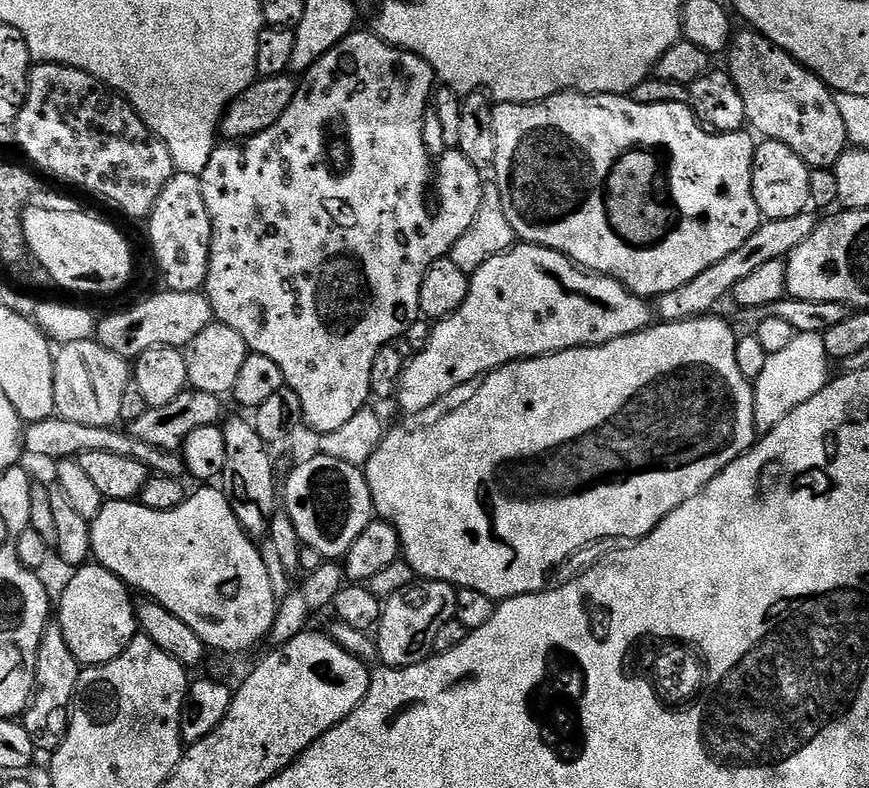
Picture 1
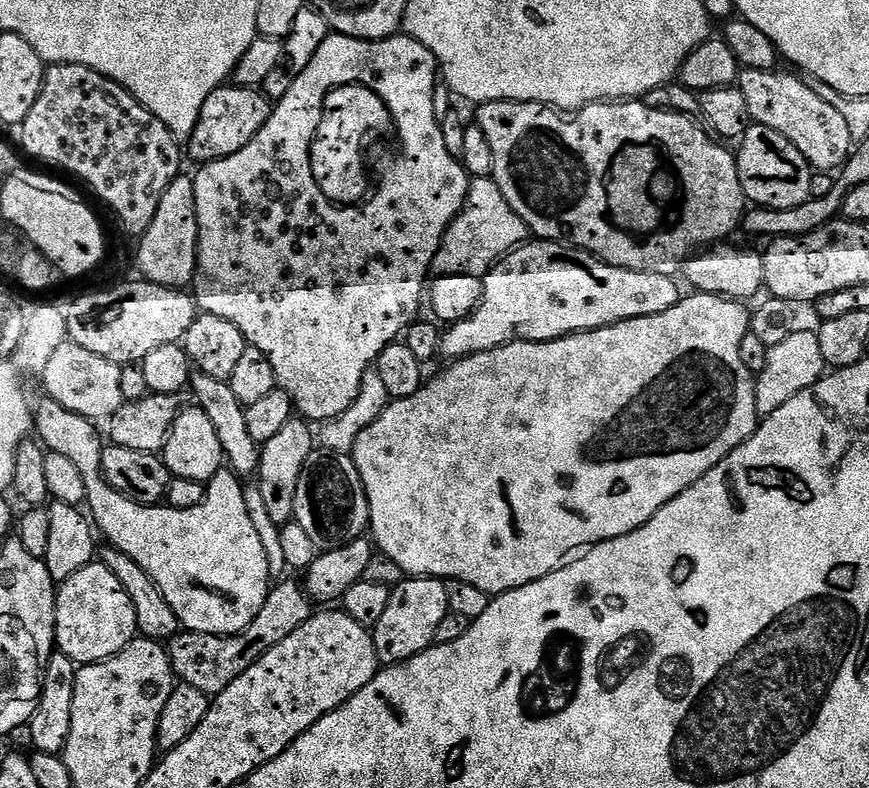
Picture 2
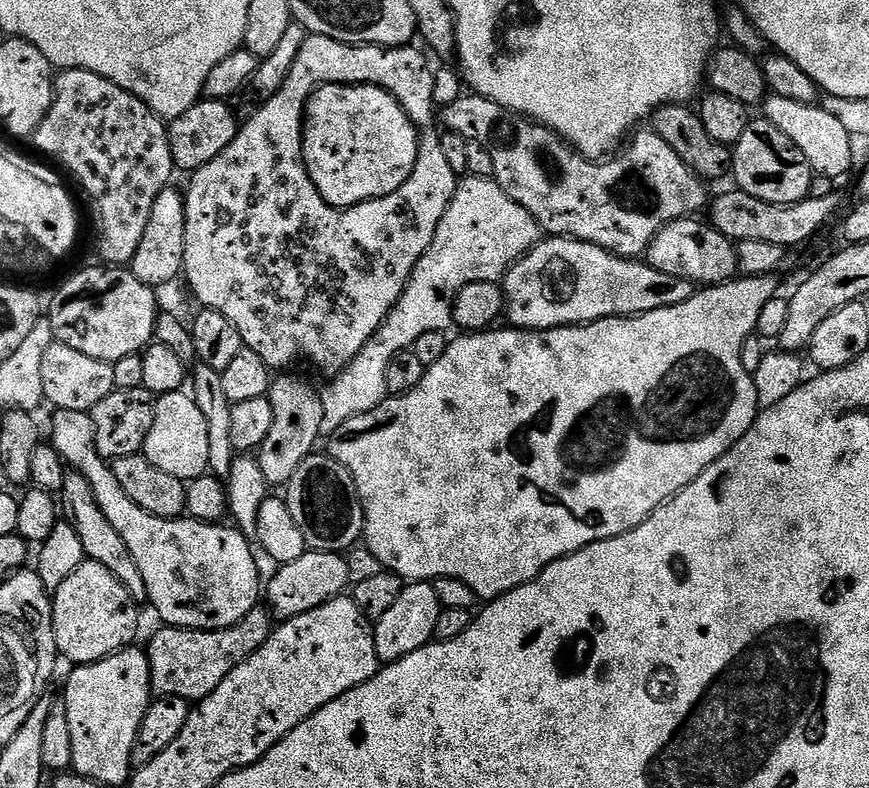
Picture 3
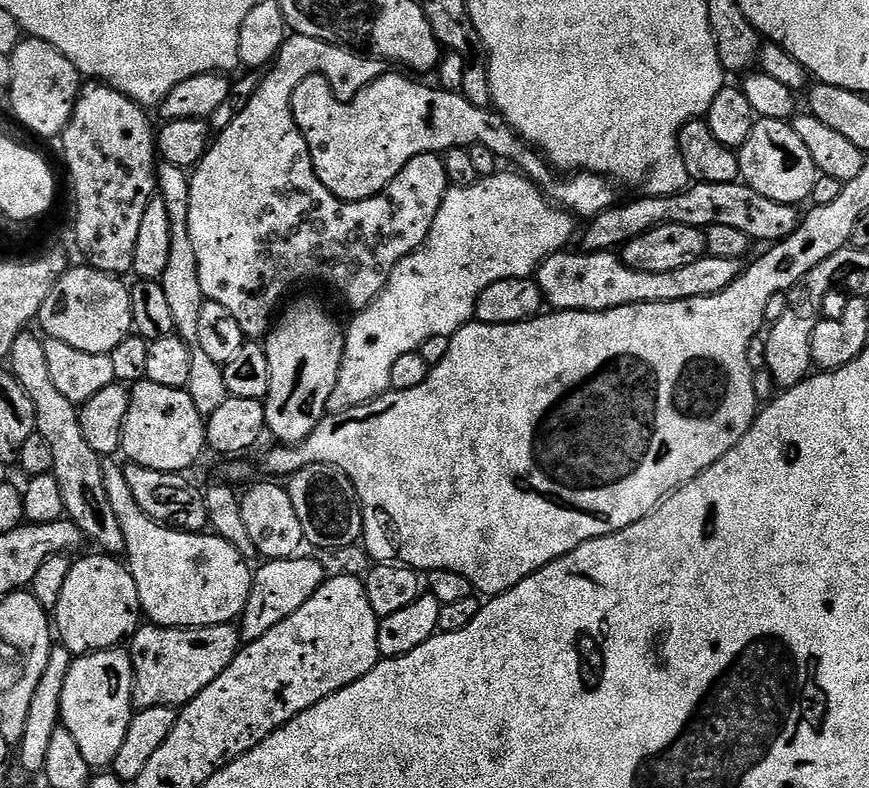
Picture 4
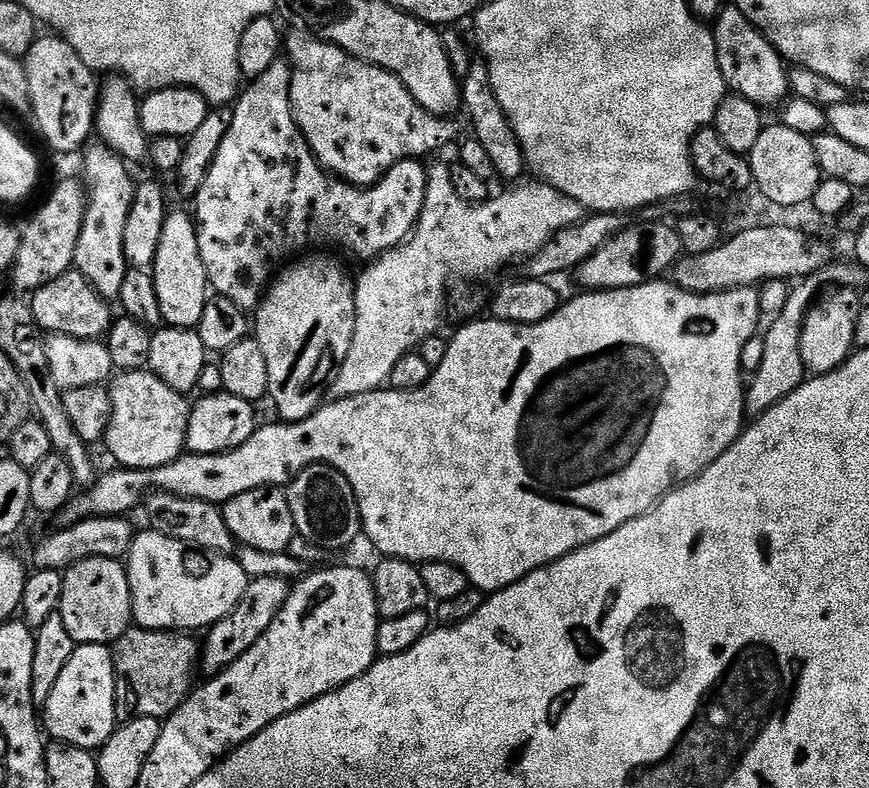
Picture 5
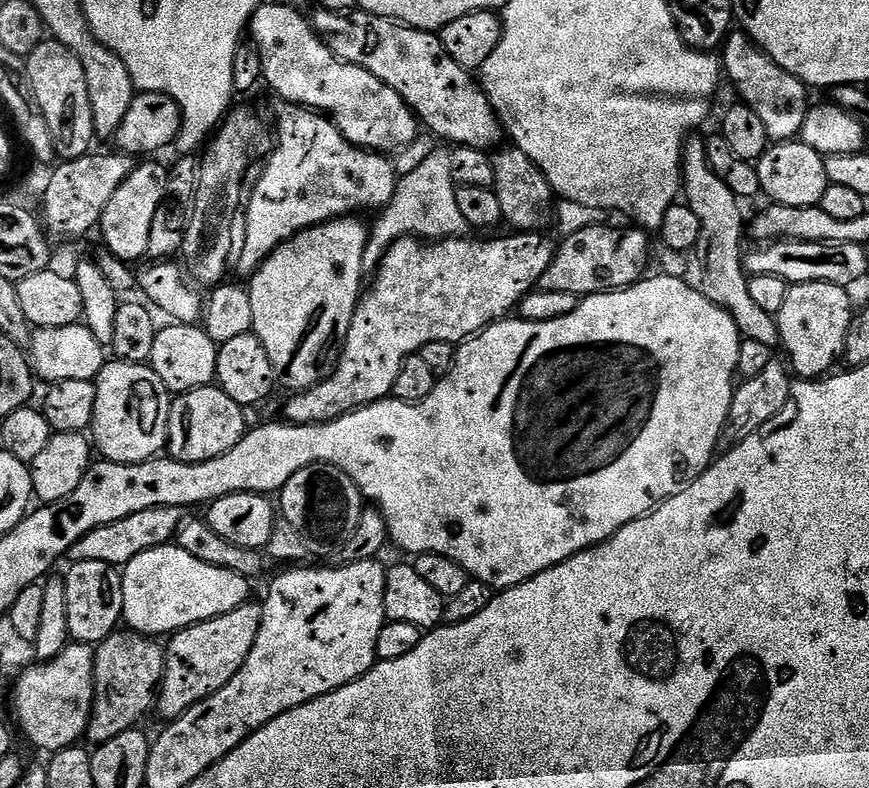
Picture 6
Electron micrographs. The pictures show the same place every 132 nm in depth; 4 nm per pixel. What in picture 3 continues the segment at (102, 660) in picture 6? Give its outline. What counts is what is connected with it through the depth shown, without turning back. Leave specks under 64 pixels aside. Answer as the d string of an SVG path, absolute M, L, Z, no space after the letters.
M257 606L246 614L234 626L229 628L218 628L205 630L203 628L173 628L171 626L160 626L160 629L152 636L152 641L146 644L150 670L152 671L152 691L156 696L173 696L182 698L189 702L205 700L218 686L222 686L222 678L230 674L230 670L237 668L242 662L250 658L267 640L272 637L274 631L274 616L267 607Z

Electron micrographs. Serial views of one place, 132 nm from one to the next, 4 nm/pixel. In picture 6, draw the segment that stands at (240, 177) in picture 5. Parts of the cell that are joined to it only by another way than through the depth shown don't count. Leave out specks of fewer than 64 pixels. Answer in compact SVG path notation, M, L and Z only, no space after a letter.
M280 102L277 105L272 150L263 161L264 169L261 170L252 193L251 188L247 193L246 207L242 212L244 245L241 248L239 245L234 268L235 271L237 268L244 278L251 277L252 273L260 268L260 263L291 236L313 228L315 224L324 224L328 220L337 220L340 216L359 213L356 212L359 208L383 209L396 193L398 171L396 172L395 166L384 157L387 155L352 144L327 115L298 104Z

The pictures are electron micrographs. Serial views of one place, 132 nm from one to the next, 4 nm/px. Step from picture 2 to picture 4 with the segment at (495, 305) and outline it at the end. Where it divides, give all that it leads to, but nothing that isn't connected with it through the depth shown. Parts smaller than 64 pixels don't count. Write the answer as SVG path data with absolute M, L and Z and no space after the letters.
M583 250L555 252L540 265L534 279L540 285L545 301L561 312L605 312L618 306L682 302L690 298L706 298L726 290L742 275L741 261L734 258L714 258L704 255L690 266L650 274L624 264L615 251L585 252Z

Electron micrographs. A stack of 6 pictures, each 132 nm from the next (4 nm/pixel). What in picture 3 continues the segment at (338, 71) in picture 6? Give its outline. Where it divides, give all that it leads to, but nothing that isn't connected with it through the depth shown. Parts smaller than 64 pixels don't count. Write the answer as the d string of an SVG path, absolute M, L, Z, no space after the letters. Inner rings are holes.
M323 84L304 111L304 165L322 198L335 208L386 198L410 178L420 149L420 132L406 110L388 93L372 84ZM460 95L454 102L450 102L450 106L442 109L442 124L445 124L443 127L447 131L456 132L474 144L487 145L488 139L496 132L496 137L490 143L496 167L496 184L502 186L502 190L506 190L506 194L510 194L510 198L514 198L522 210L530 213L549 237L567 236L569 240L581 240L604 248L615 256L640 258L647 253L658 230L675 220L700 214L710 204L710 195L704 189L707 188L705 181L695 176L690 166L686 166L686 162L674 154L672 147L651 130L637 131L623 151L603 162L597 162L576 151L545 124L535 123L508 108L500 108L484 96Z

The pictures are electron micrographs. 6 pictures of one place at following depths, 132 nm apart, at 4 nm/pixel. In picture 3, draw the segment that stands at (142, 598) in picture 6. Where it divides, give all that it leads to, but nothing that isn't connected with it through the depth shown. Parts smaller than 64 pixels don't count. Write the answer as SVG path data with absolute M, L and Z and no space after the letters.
M59 410L55 413L56 417L52 420L52 437L50 437L51 443L55 445L55 447L60 449L60 457L64 459L64 463L71 466L75 471L80 472L84 475L86 480L90 482L90 486L94 489L94 496L98 498L98 506L102 506L102 514L106 514L106 518L110 518L110 526L114 526L114 530L118 530L118 534L122 534L122 542L126 542L126 546L130 546L130 554L134 554L134 562L138 562L138 570L142 573L142 578L146 582L146 590L148 591L148 604L151 605L151 607L156 607L156 612L158 615L161 616L163 623L165 625L171 626L173 628L203 628L205 630L215 630L218 628L229 628L230 626L234 626L238 623L242 618L246 618L246 614L250 614L250 610L254 610L262 600L262 580L260 584L260 568L258 565L256 565L256 556L254 553L252 553L253 545L250 543L248 545L248 540L243 531L241 531L240 528L236 526L230 526L230 528L224 528L225 525L223 523L219 524L203 524L200 520L194 520L191 518L177 518L174 520L167 520L166 518L158 518L154 514L150 514L146 510L142 510L142 506L138 506L134 502L130 502L130 498L126 498L126 494L122 490L122 486L120 483L118 483L118 478L114 478L114 470L112 469L111 463L107 460L103 460L103 458L98 454L98 450L96 449L96 443L94 442L94 422L92 421L92 414L91 412L79 412L78 410Z

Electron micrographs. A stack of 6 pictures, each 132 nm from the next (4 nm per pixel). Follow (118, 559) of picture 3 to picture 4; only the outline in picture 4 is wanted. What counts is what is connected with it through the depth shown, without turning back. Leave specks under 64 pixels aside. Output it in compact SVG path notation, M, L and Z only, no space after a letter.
M25 330L14 338L14 344L8 355L6 364L12 376L18 378L22 390L30 394L30 402L34 402L34 418L36 432L46 438L50 451L54 453L54 466L51 475L58 482L58 490L62 490L64 516L82 530L85 541L90 545L97 544L101 553L119 557L124 552L122 526L118 526L118 518L114 515L114 506L110 506L110 497L106 494L104 481L105 465L102 457L86 443L80 425L80 410L77 405L65 398L50 379L50 366L46 362L46 346L35 331Z

